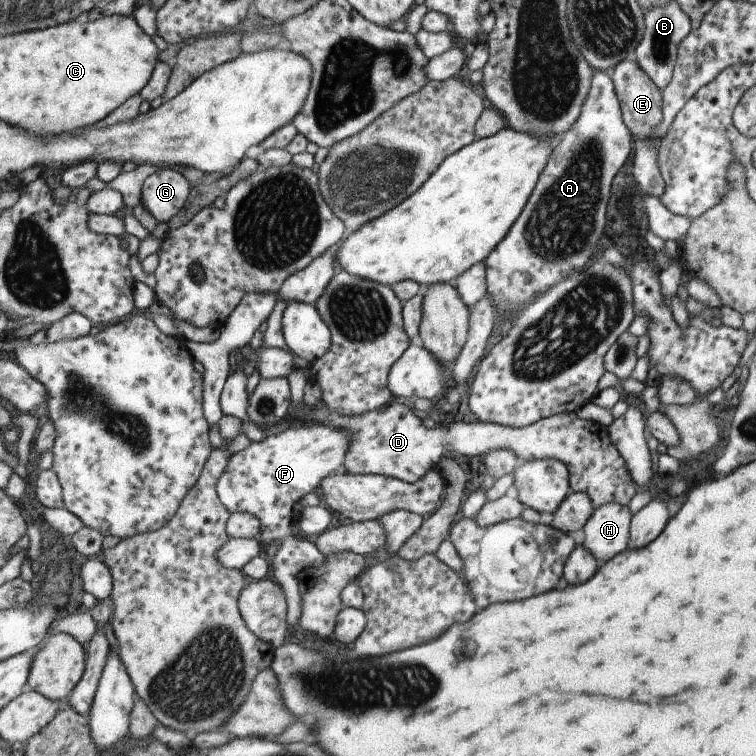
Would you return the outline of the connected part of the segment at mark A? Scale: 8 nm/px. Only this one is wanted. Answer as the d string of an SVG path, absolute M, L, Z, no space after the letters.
M593 71L592 86L588 92L585 106L582 107L580 118L556 143L556 152L542 174L540 182L530 199L529 206L515 224L506 240L490 254L486 260L486 274L490 290L496 306L498 318L506 318L506 312L526 310L534 304L540 296L544 296L550 288L558 282L572 276L572 270L579 272L588 268L588 258L594 254L598 242L606 230L606 211L610 196L610 189L614 176L618 170L628 162L632 154L633 134L624 124L620 98L617 96L616 85L613 79L604 71Z

